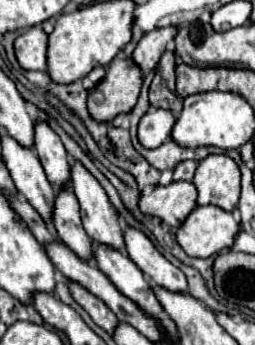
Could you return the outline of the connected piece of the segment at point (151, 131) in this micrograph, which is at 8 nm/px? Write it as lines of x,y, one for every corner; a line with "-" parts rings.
149,108
139,122
137,138
143,148
159,148
171,134
175,116
169,110

